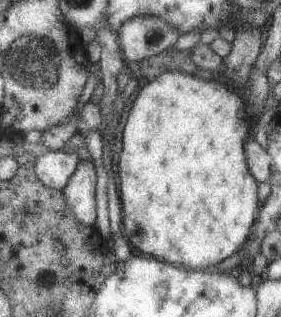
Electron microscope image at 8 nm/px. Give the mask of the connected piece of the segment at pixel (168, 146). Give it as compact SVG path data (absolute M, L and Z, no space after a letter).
M172 70L164 72L154 81L149 81L140 91L131 113L127 118L125 131L123 133L123 152L119 163L121 177L122 201L124 202L124 221L127 237L138 247L142 253L152 255L158 259L178 264L181 267L191 270L208 269L214 265L220 265L234 253L240 252L245 243L255 232L255 225L261 217L262 207L260 207L260 184L259 180L252 173L249 157L247 154L248 142L254 137L253 124L251 124L250 113L248 113L248 103L242 99L242 94L234 87L217 81L208 81L190 72Z

